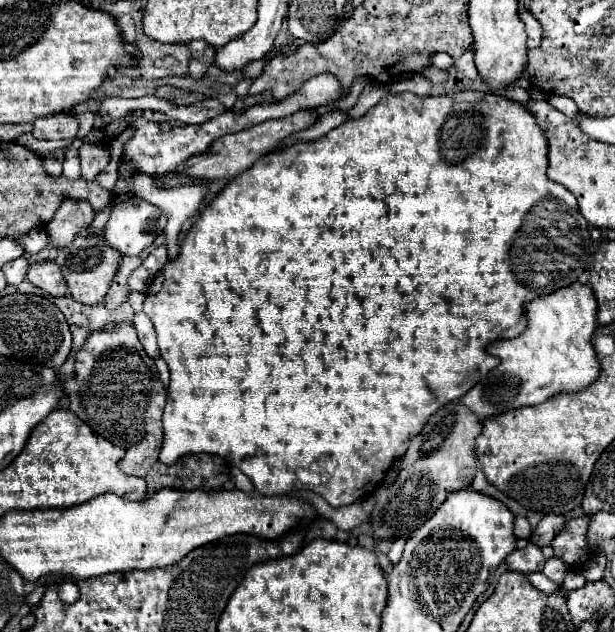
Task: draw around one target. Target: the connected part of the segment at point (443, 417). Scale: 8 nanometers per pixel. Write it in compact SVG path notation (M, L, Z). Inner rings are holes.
M451 402L439 408L419 434L409 440L409 448L401 458L399 476L391 486L375 490L375 506L369 518L375 538L409 538L433 512L443 504L445 496L453 490L467 488L477 472L475 438L481 432L481 422L461 406ZM433 470L445 470L433 476Z

